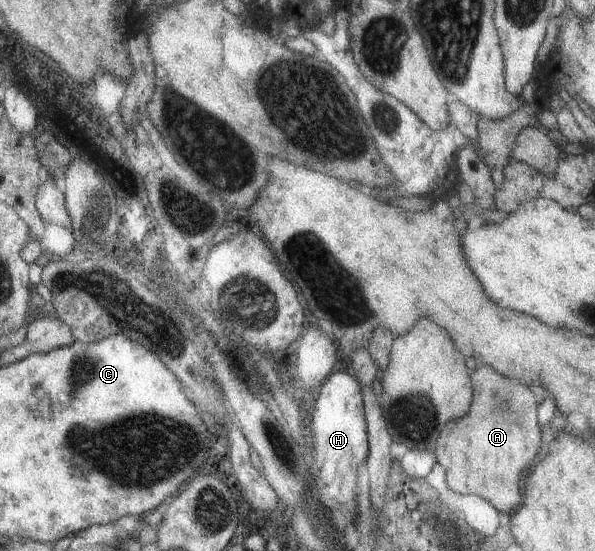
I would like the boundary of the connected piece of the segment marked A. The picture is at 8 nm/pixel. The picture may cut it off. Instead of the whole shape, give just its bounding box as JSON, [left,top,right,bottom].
[435,365,539,514]

